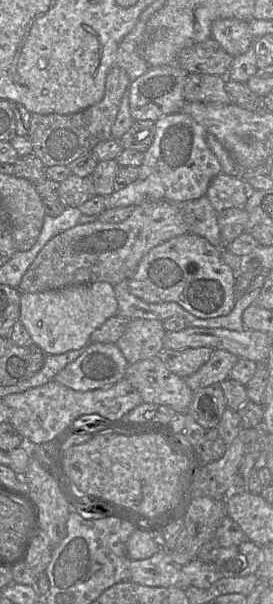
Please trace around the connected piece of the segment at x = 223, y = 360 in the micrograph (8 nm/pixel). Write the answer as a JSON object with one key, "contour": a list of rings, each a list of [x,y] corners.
{"contour":[[[215,349],[210,359],[195,374],[184,379],[193,392],[220,383],[229,378],[238,359],[226,350]]]}

